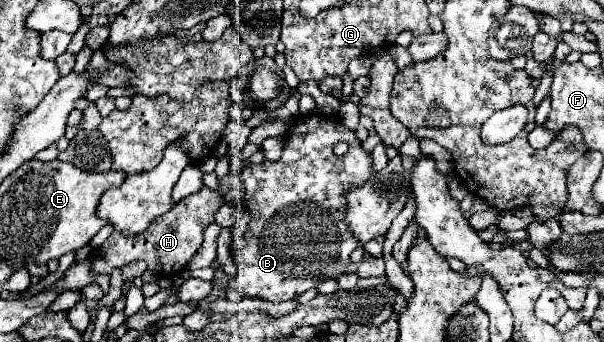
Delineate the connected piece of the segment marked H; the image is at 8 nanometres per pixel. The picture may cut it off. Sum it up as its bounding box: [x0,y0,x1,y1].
[92,187,222,277]

